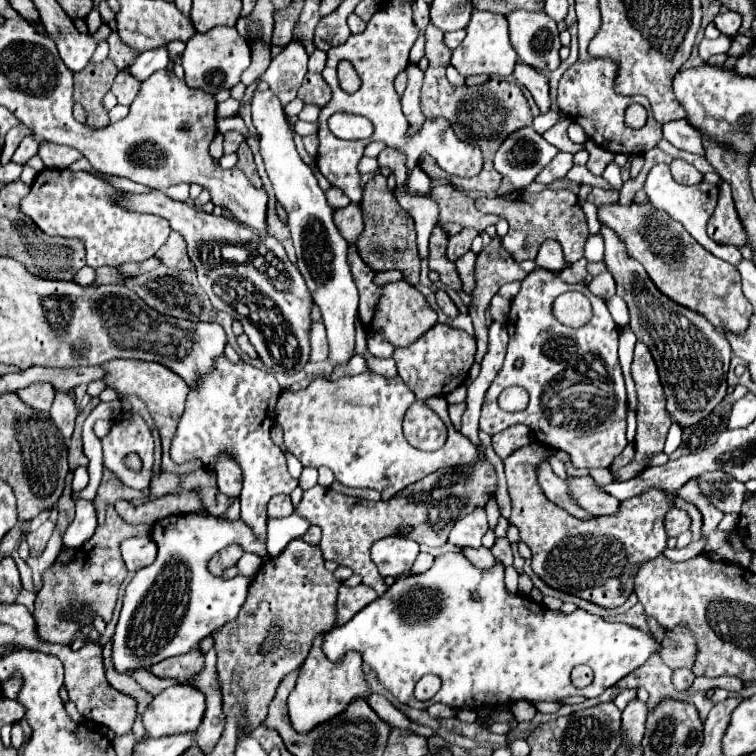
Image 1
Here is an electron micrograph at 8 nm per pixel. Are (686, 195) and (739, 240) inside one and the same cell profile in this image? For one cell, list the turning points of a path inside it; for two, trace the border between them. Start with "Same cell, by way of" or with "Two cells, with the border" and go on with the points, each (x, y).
Two cells, with the border (718, 185), (718, 204), (711, 219), (708, 221), (707, 234), (711, 237), (711, 240), (719, 244), (731, 245), (739, 249)

